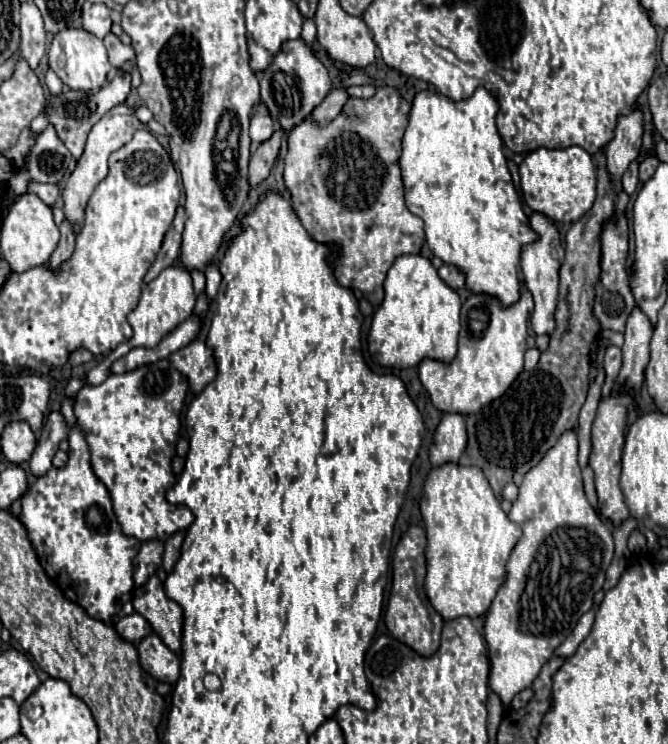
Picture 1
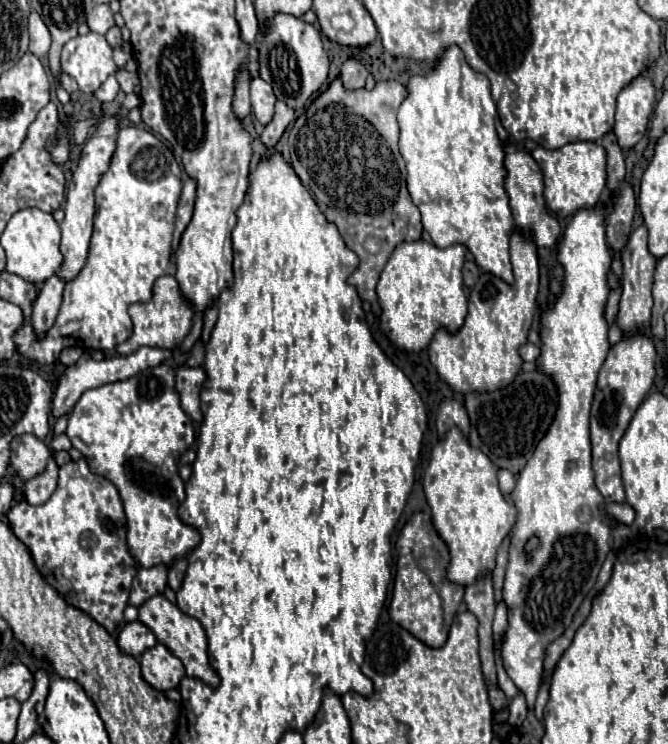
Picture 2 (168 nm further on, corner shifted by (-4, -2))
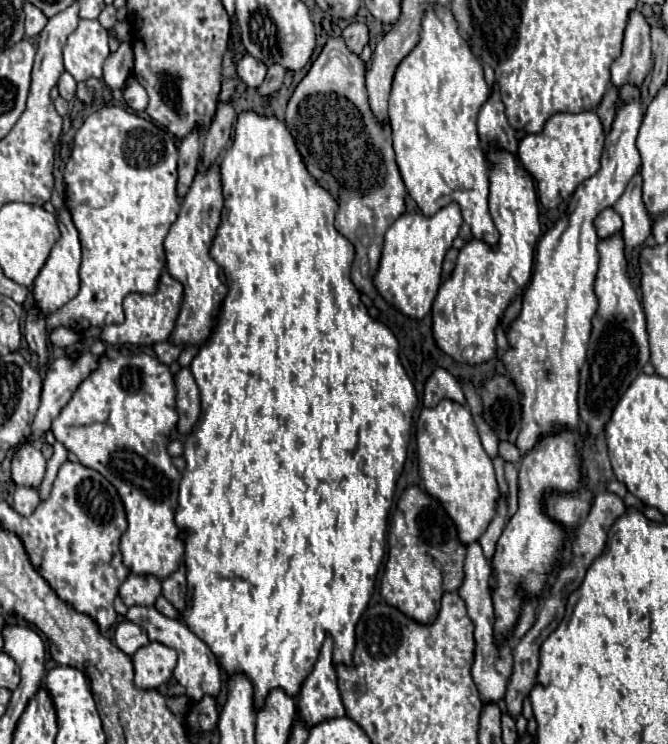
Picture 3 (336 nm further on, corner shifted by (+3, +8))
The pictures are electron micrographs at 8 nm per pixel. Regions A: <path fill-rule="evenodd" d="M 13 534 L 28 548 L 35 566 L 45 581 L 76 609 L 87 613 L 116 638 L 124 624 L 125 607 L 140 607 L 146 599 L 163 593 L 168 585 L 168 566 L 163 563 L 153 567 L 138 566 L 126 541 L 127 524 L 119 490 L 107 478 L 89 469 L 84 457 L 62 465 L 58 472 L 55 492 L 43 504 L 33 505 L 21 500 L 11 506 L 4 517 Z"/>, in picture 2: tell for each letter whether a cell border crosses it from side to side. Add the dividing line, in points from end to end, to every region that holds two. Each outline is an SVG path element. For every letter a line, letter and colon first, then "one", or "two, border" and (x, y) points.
A: two, border (138, 566), (135, 577), (131, 581), (128, 594), (129, 603)

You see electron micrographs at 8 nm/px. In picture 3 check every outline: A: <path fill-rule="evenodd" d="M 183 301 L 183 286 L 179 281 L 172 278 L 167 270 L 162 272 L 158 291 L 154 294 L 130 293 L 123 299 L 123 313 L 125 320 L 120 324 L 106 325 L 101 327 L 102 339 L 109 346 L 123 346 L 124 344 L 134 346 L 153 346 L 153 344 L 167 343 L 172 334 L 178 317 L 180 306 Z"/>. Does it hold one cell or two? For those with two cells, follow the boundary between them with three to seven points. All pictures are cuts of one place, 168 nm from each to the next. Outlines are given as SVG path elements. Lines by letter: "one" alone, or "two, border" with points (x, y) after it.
A: one

